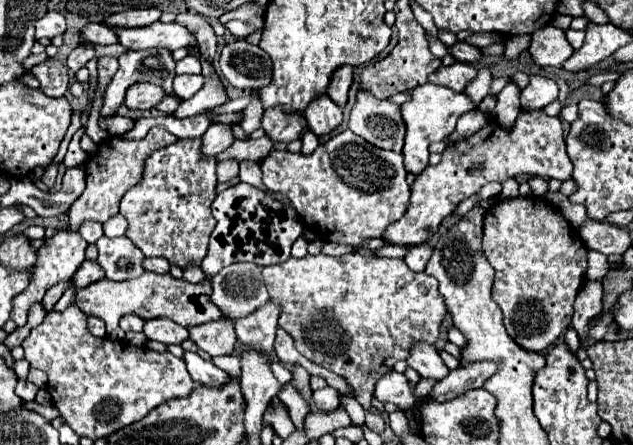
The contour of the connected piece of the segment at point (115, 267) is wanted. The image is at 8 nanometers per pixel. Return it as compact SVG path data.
M103 235L101 239L97 239L95 247L99 249L97 263L103 267L103 271L107 273L107 279L111 279L111 281L133 279L145 271L143 269L145 255L125 235L115 237L115 239Z

